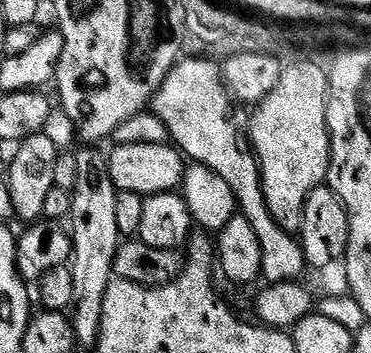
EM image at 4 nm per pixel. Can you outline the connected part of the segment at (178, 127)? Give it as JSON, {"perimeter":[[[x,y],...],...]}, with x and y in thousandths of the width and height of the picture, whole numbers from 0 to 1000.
{"perimeter":[[[496,161],[474,176],[407,280],[404,309],[442,346],[461,402],[518,462],[585,487],[585,499],[596,499],[596,510],[628,533],[642,603],[671,623],[693,683],[704,688],[706,785],[722,788],[717,796],[730,805],[803,799],[819,785],[817,765],[830,762],[817,734],[809,677],[768,657],[768,646],[757,646],[757,635],[747,635],[725,601],[709,541],[709,499],[698,487],[698,453],[671,388],[671,357],[660,334],[644,326],[647,303],[601,235],[598,195],[555,161],[534,161]]]}

